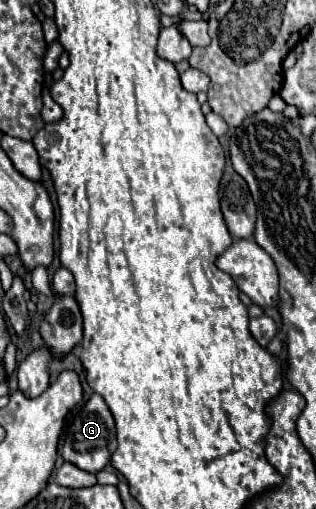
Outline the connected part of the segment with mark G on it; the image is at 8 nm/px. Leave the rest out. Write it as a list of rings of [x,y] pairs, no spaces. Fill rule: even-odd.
[[[92,394],[84,402],[84,406],[74,412],[70,424],[66,426],[64,436],[66,438],[64,438],[64,446],[62,446],[62,456],[66,462],[72,462],[74,466],[78,466],[86,472],[94,472],[94,474],[110,462],[110,456],[116,450],[116,426],[114,426],[114,418],[100,394]]]

